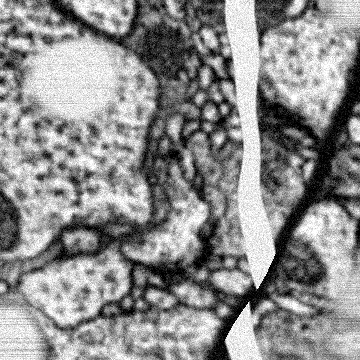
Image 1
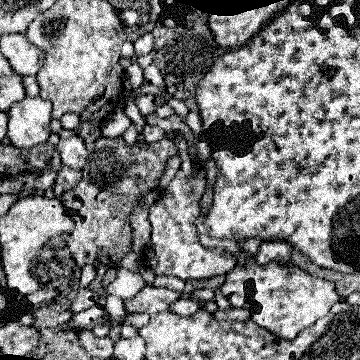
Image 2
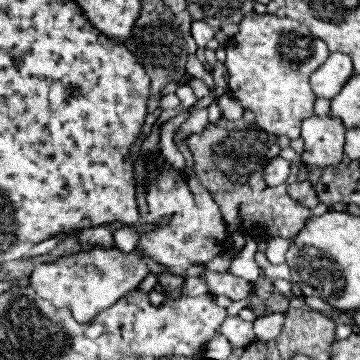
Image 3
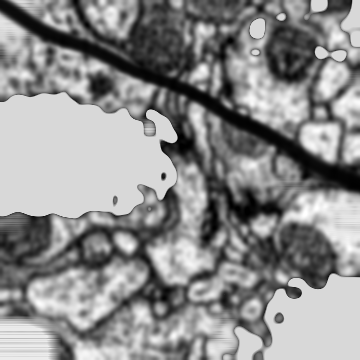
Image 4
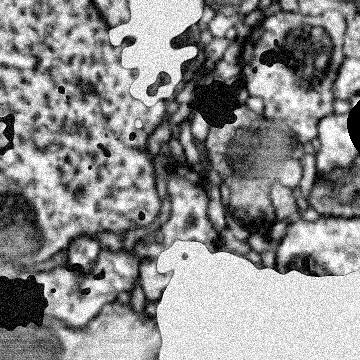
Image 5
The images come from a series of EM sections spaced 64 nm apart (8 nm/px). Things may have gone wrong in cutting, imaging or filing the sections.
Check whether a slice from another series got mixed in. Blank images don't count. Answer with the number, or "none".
none

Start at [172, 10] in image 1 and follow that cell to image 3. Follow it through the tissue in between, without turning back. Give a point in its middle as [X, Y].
[174, 0]

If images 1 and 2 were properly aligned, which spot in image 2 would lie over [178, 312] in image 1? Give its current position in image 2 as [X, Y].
[180, 316]

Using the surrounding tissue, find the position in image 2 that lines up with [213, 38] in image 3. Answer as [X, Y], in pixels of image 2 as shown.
[131, 51]

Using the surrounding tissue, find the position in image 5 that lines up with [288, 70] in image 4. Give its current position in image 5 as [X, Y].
[305, 65]

